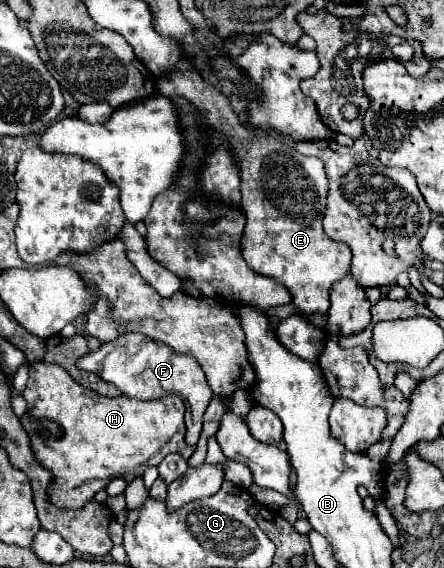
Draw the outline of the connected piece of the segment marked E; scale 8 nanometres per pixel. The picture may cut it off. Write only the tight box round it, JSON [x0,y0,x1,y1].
[157,69,351,313]

